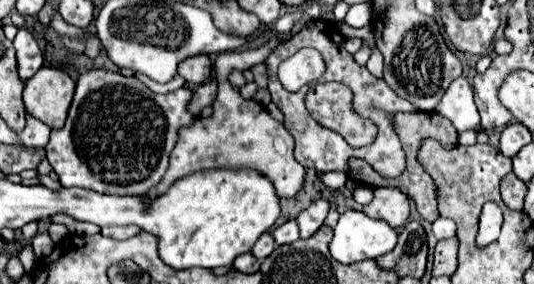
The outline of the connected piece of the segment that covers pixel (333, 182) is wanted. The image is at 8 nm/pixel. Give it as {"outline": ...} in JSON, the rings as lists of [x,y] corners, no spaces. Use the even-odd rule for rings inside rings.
{"outline":[[[322,173],[320,179],[322,179],[322,183],[324,183],[326,187],[330,187],[330,189],[340,189],[340,187],[344,187],[348,175],[346,175],[346,173]]]}

